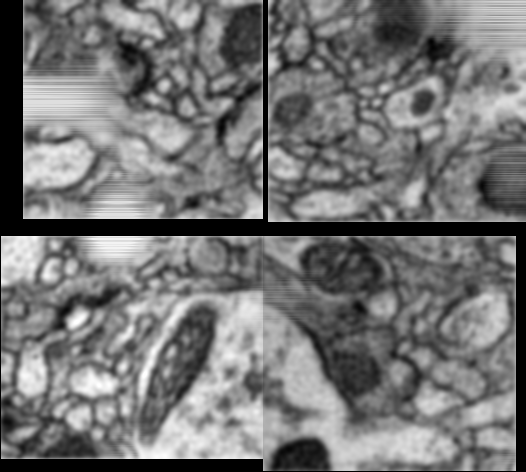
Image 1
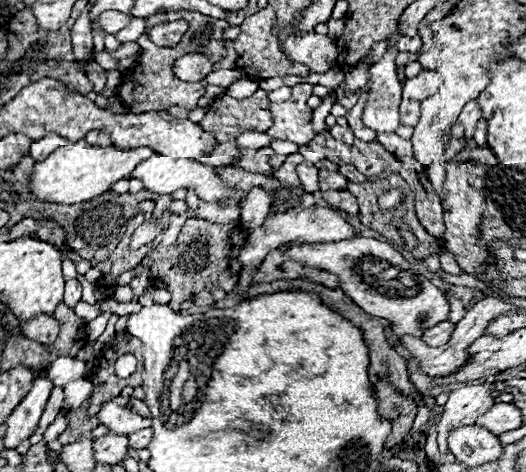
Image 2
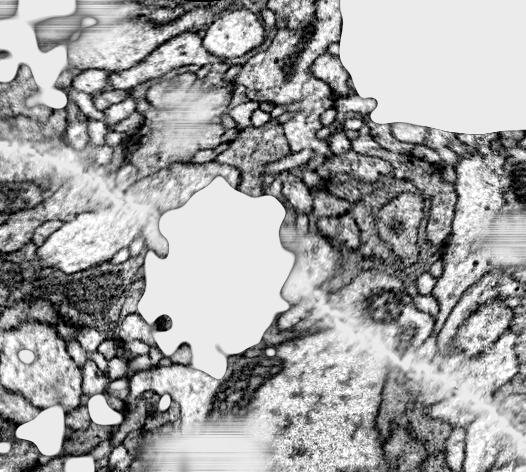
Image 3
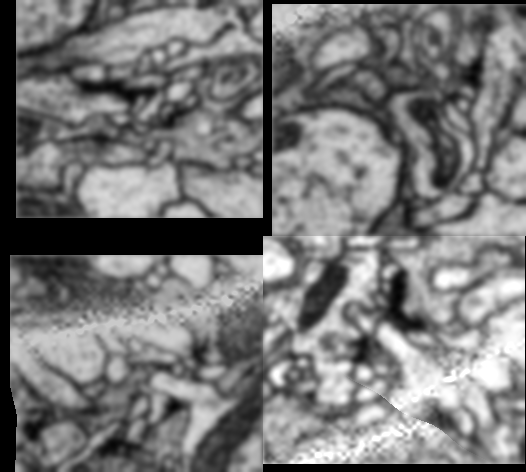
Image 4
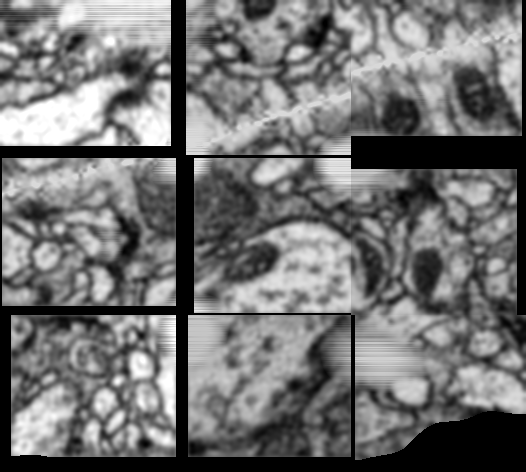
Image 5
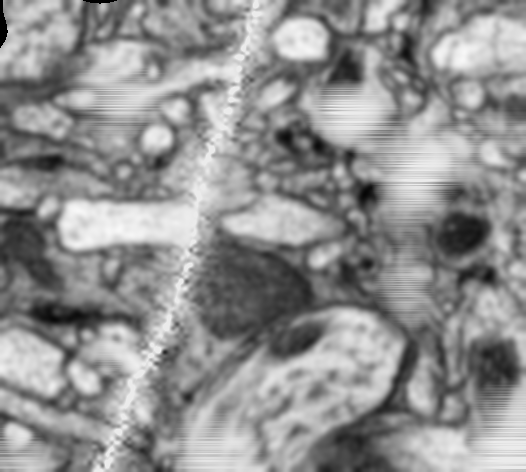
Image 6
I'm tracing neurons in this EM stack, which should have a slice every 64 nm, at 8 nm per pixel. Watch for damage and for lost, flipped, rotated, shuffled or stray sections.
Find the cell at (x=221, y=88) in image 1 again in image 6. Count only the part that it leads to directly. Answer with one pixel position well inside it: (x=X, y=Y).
(x=280, y=90)

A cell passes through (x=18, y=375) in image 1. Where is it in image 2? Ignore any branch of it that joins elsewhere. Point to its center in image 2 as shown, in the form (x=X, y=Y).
(x=22, y=422)

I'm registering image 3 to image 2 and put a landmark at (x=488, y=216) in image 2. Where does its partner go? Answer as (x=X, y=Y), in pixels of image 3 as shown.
(x=502, y=210)

